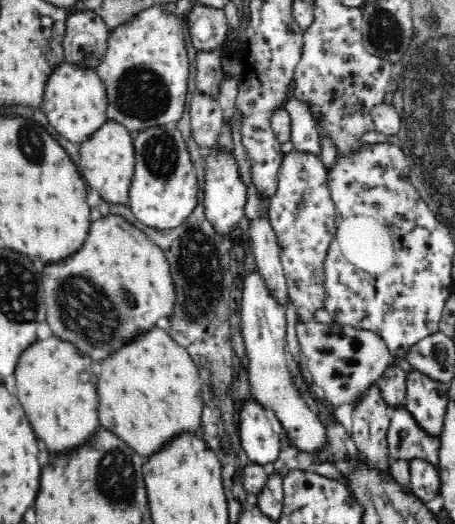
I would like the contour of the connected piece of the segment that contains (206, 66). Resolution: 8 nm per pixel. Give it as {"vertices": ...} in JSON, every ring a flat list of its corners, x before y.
{"vertices":[[197,52,196,64,197,91,199,94,206,94,211,98,216,98,220,93,222,83,224,82,223,71,219,62,219,52,199,53]]}

